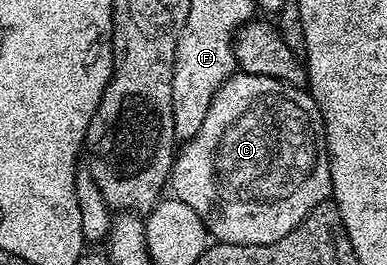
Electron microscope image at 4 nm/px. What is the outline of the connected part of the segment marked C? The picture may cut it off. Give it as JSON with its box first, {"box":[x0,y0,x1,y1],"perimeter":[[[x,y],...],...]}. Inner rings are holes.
{"box":[168,72,331,244],"perimeter":[[[235,72],[216,92],[216,96],[208,108],[208,116],[204,116],[204,124],[200,124],[200,132],[196,132],[196,136],[189,138],[183,146],[186,147],[183,150],[181,147],[174,155],[174,166],[170,170],[168,186],[173,197],[188,204],[196,212],[196,215],[200,216],[211,239],[228,244],[272,244],[276,240],[280,240],[280,236],[288,236],[288,232],[292,232],[292,228],[296,228],[296,224],[300,224],[304,220],[304,216],[308,216],[308,212],[312,212],[312,208],[316,208],[316,204],[325,202],[331,197],[330,157],[326,147],[326,129],[322,123],[320,108],[314,97],[310,95],[309,89],[289,86],[272,76]]]}

